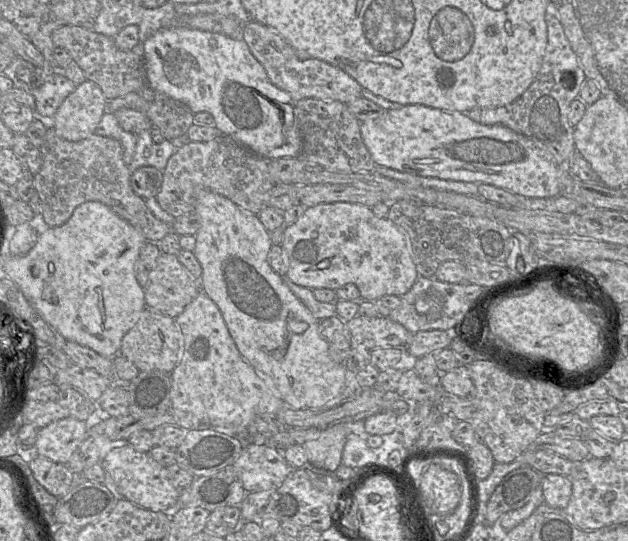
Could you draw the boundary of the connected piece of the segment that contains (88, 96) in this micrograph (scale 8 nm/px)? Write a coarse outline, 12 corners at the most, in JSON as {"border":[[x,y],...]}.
{"border":[[96,83],[79,84],[51,118],[56,135],[88,138],[107,101]]}

